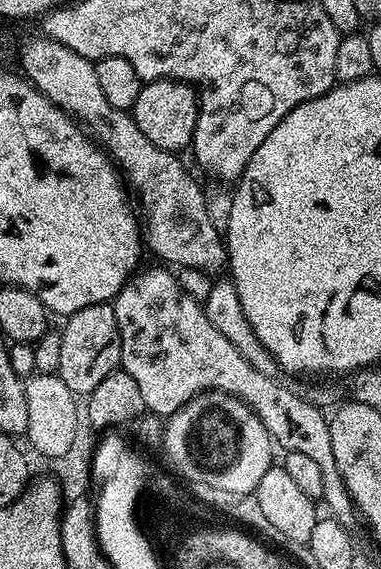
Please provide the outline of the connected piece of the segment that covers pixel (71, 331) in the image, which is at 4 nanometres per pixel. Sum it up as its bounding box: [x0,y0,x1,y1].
[56,302,121,396]

